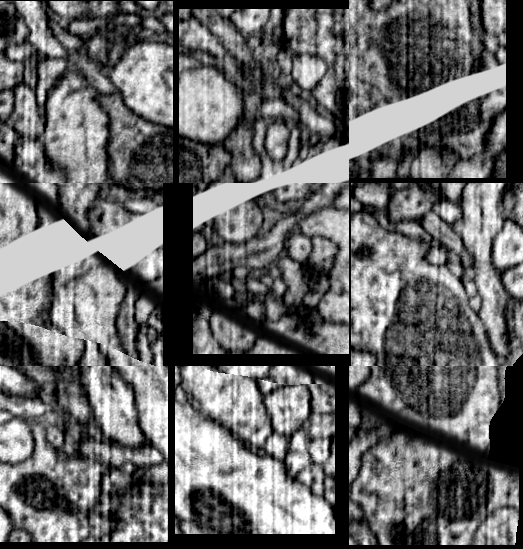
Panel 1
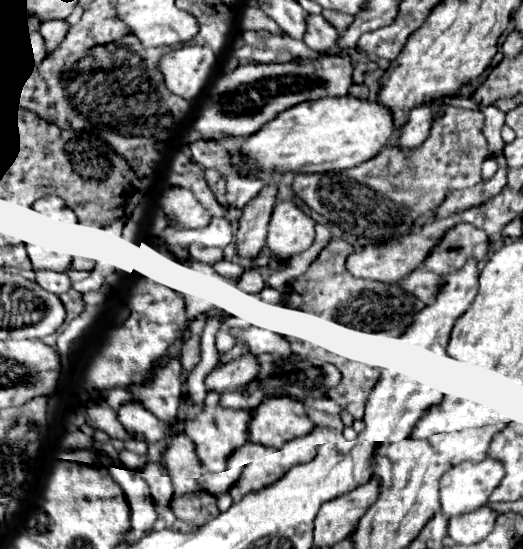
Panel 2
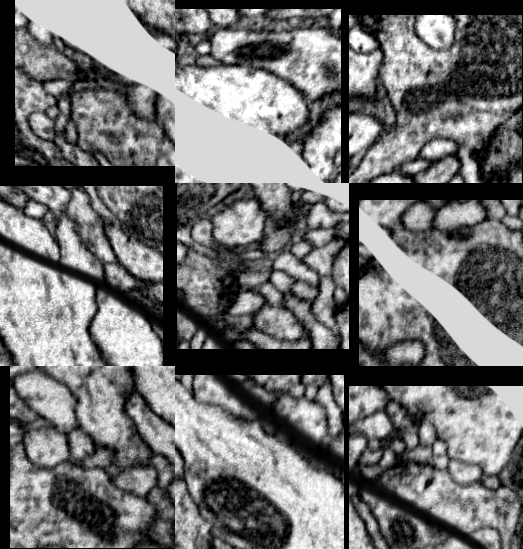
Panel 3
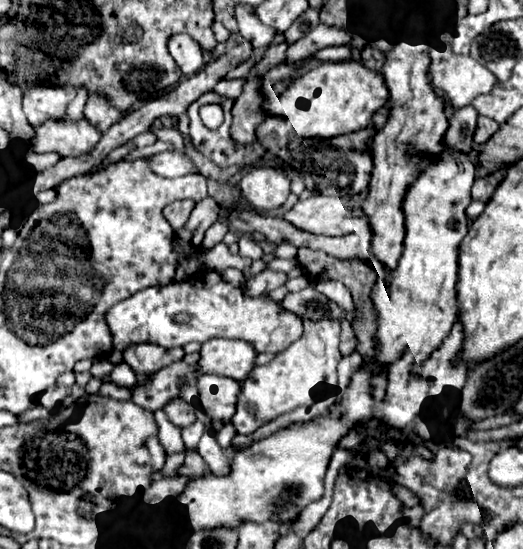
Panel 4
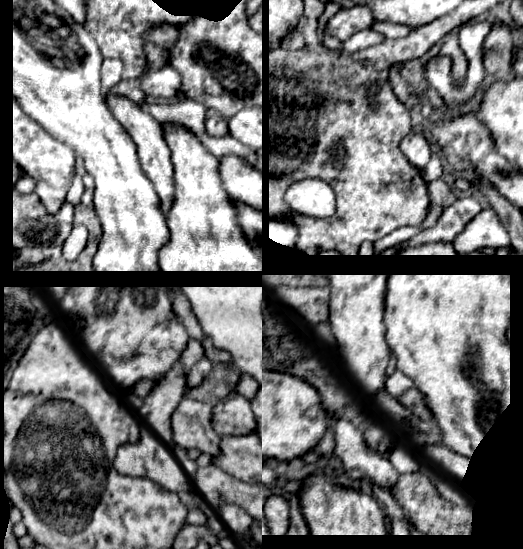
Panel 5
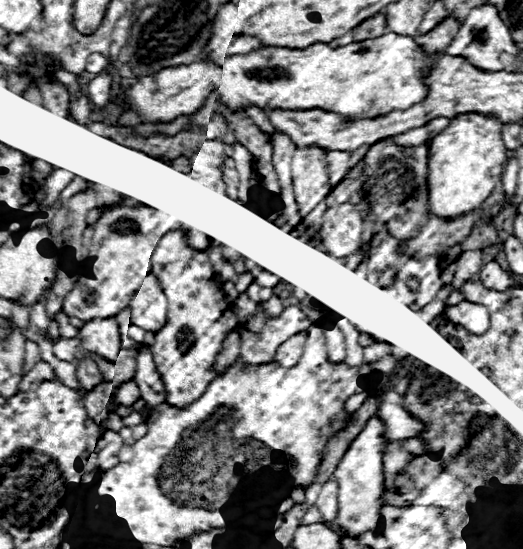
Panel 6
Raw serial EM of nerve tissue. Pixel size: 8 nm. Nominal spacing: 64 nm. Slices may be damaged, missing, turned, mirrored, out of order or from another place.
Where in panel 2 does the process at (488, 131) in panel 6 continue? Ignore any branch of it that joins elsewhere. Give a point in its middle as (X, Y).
(335, 133)

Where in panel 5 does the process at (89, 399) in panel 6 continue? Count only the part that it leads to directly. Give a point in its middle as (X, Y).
(191, 423)

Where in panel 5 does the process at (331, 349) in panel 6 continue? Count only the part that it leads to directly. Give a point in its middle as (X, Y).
(393, 30)

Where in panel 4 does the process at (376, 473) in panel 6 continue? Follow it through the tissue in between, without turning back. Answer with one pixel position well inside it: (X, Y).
(70, 139)

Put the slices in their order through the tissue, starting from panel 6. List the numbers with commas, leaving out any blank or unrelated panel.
6, 4, 1, 5, 3, 2

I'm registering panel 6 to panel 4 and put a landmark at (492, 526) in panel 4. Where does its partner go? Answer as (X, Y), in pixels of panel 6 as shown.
(28, 26)

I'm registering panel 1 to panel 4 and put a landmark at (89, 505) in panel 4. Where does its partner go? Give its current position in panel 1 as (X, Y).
(422, 538)

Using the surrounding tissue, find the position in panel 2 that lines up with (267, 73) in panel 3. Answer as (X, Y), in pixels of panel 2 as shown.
(300, 104)

